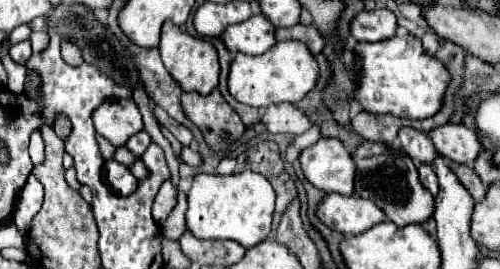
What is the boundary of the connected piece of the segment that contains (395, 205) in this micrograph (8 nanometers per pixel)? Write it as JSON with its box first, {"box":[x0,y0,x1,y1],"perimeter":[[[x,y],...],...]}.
{"box":[352,139,434,227],"perimeter":[[[366,139],[352,151],[352,159],[356,163],[354,193],[376,203],[392,223],[404,227],[410,223],[424,223],[428,217],[432,217],[434,197],[420,185],[416,165],[402,149],[388,147],[380,141],[372,143]]]}

